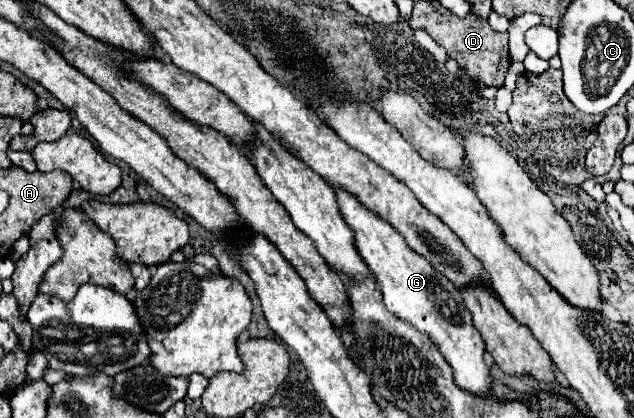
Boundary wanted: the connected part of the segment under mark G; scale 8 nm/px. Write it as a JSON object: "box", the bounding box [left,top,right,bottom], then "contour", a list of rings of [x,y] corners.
{"box":[333,187,489,395],"contour":[[[333,187],[339,211],[353,231],[355,239],[355,249],[363,257],[365,265],[371,269],[373,277],[377,279],[385,305],[391,313],[399,315],[401,319],[409,321],[417,331],[427,333],[433,343],[439,347],[441,355],[449,361],[453,367],[453,377],[459,387],[469,389],[473,393],[485,393],[489,395],[489,367],[483,363],[483,353],[485,353],[485,343],[479,335],[479,331],[471,323],[471,313],[465,307],[461,293],[457,287],[443,275],[439,273],[427,259],[417,255],[395,231],[393,225],[389,225],[385,219],[381,219],[375,211],[367,209],[357,195],[349,195],[343,187]]]}

